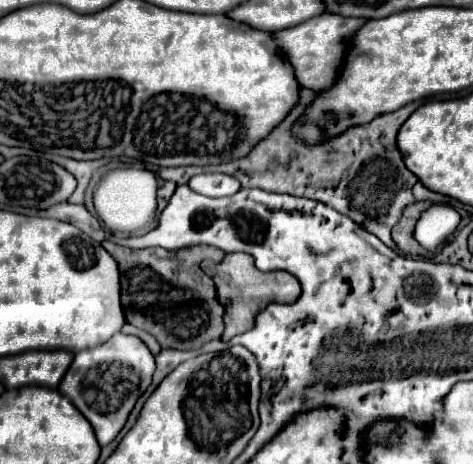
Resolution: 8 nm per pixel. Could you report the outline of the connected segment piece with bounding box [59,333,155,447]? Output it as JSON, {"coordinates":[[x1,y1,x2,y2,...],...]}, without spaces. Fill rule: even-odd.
{"coordinates":[[117,333,103,345,97,345,97,349,85,349,75,355,63,381,59,383,59,393,69,397,69,401,83,413,83,417,91,423,99,445,105,447,125,427,137,399,151,385,153,373,155,357,147,345,135,335]]}

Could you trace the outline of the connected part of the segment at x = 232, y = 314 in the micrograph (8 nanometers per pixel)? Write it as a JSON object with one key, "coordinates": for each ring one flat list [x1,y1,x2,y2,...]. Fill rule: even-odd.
{"coordinates":[[227,253,223,263,215,265,211,261,205,261,203,271,215,281,217,287,217,299,225,307,225,331,221,341,229,343,231,337,241,335,249,331,255,325,257,313,261,313,269,303,295,303,301,295,299,281,287,273,287,271,271,271,263,273,255,267,255,261,247,253]]}

